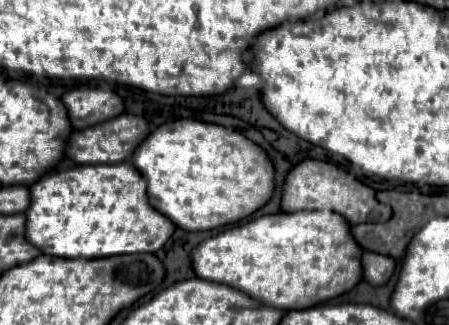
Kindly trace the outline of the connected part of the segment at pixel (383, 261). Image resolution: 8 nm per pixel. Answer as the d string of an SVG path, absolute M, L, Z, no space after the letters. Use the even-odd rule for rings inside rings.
M366 252L362 264L364 264L364 280L368 280L374 286L384 286L392 278L396 268L390 256L382 256L374 252Z

